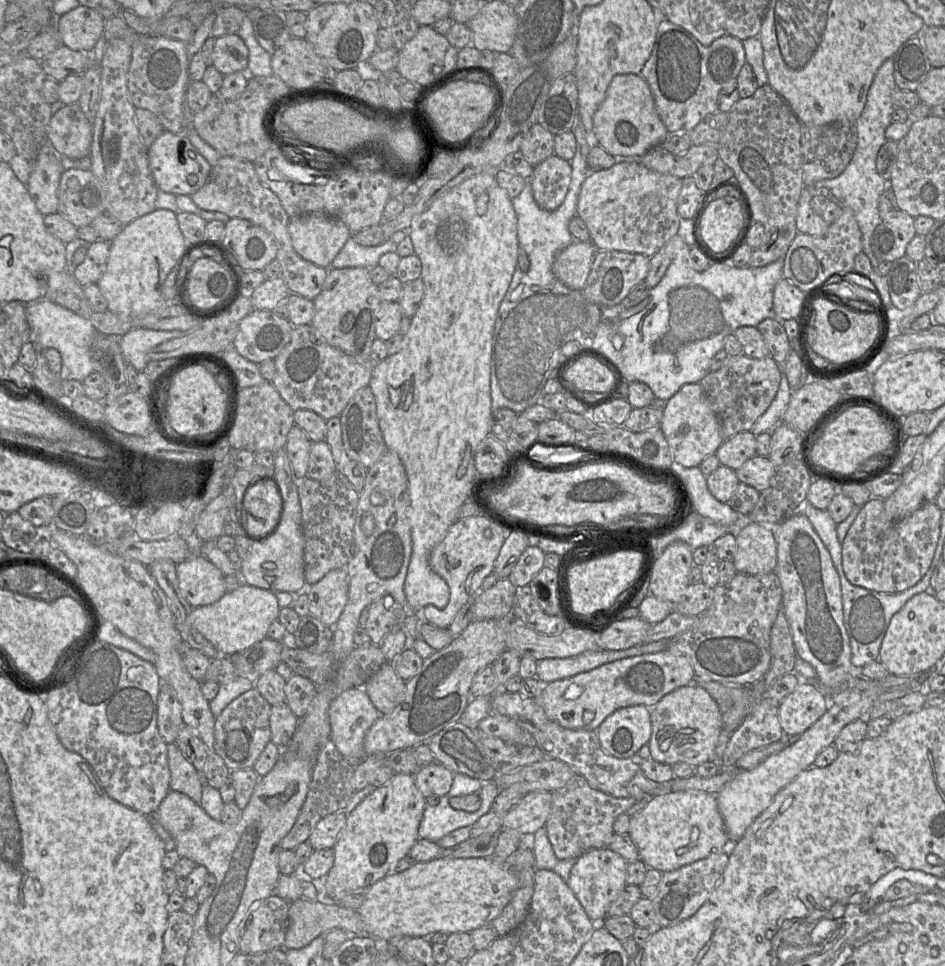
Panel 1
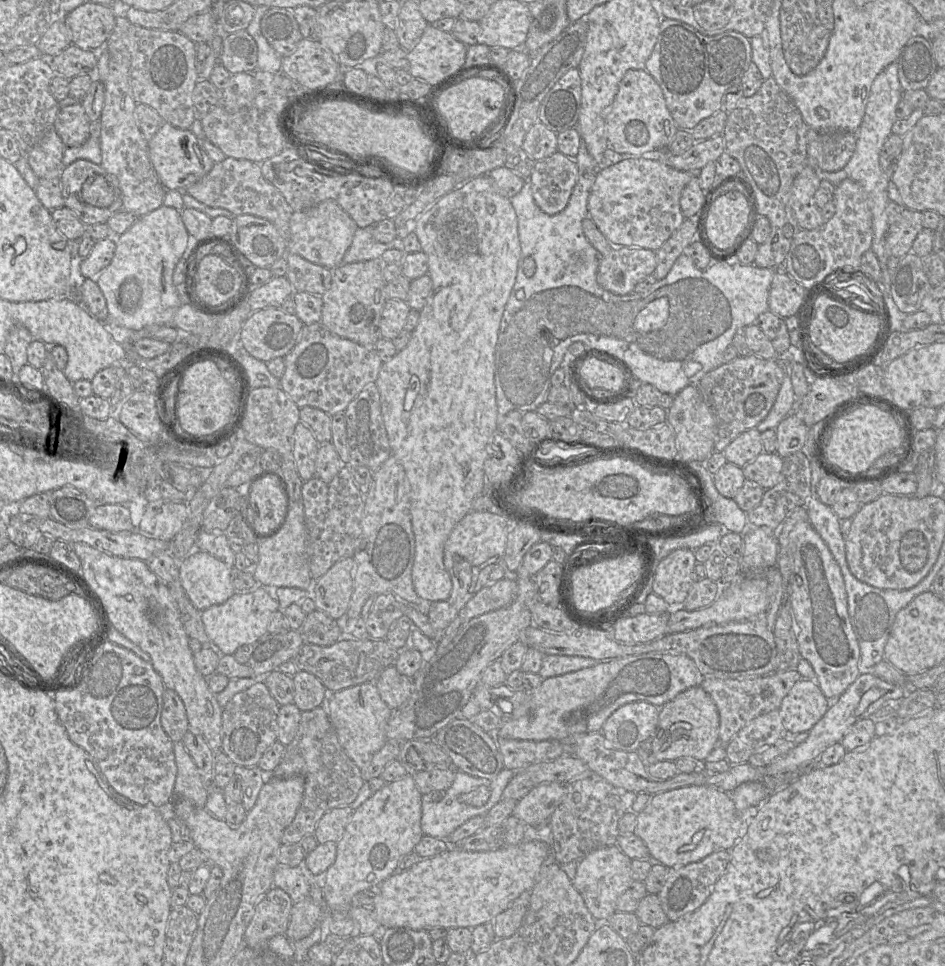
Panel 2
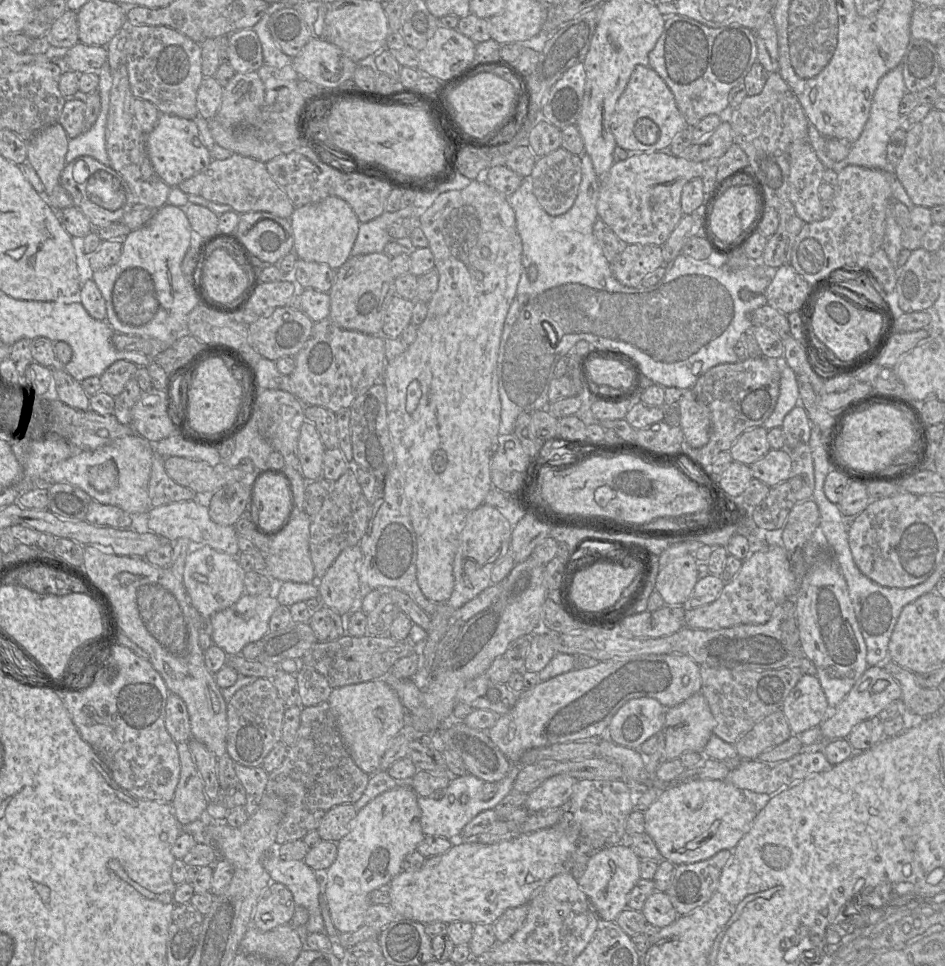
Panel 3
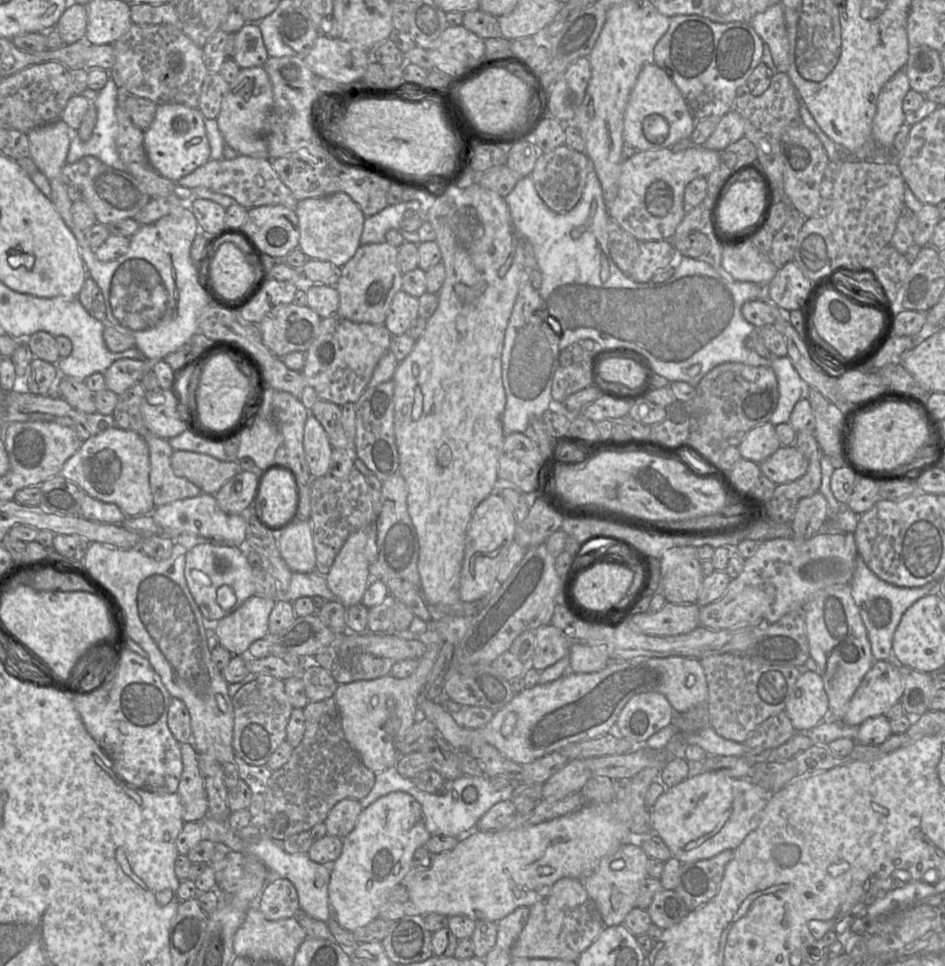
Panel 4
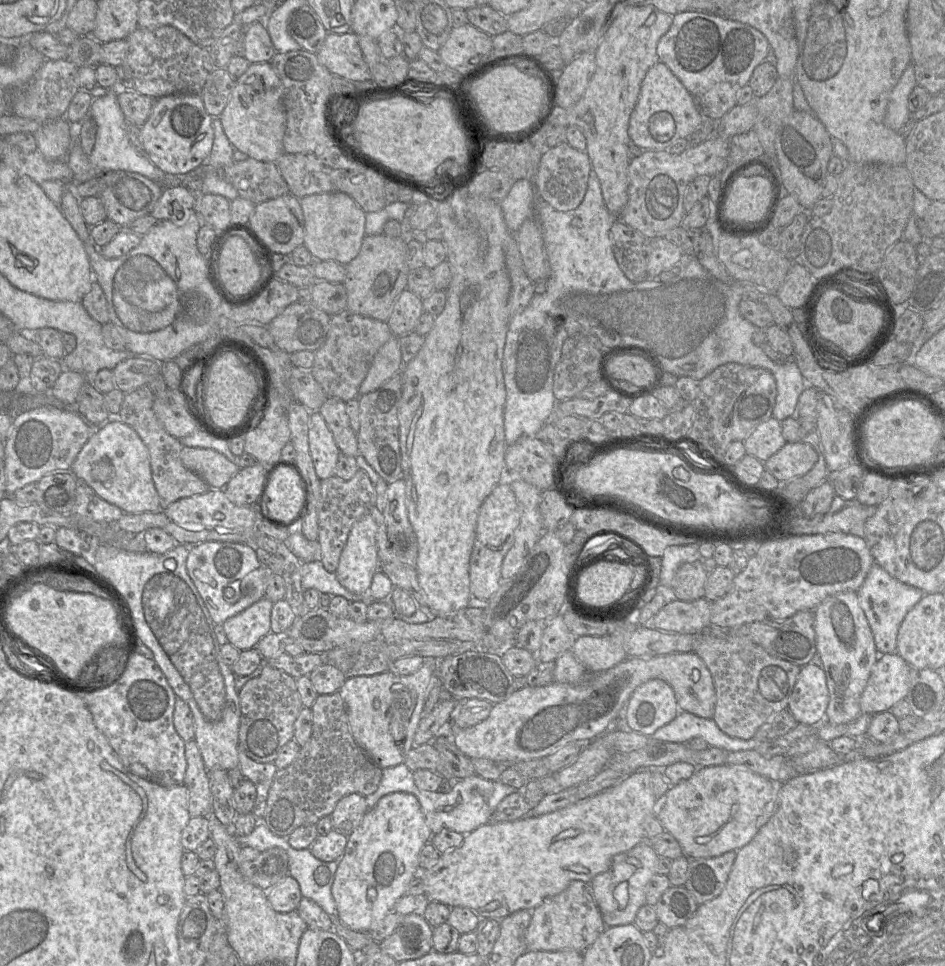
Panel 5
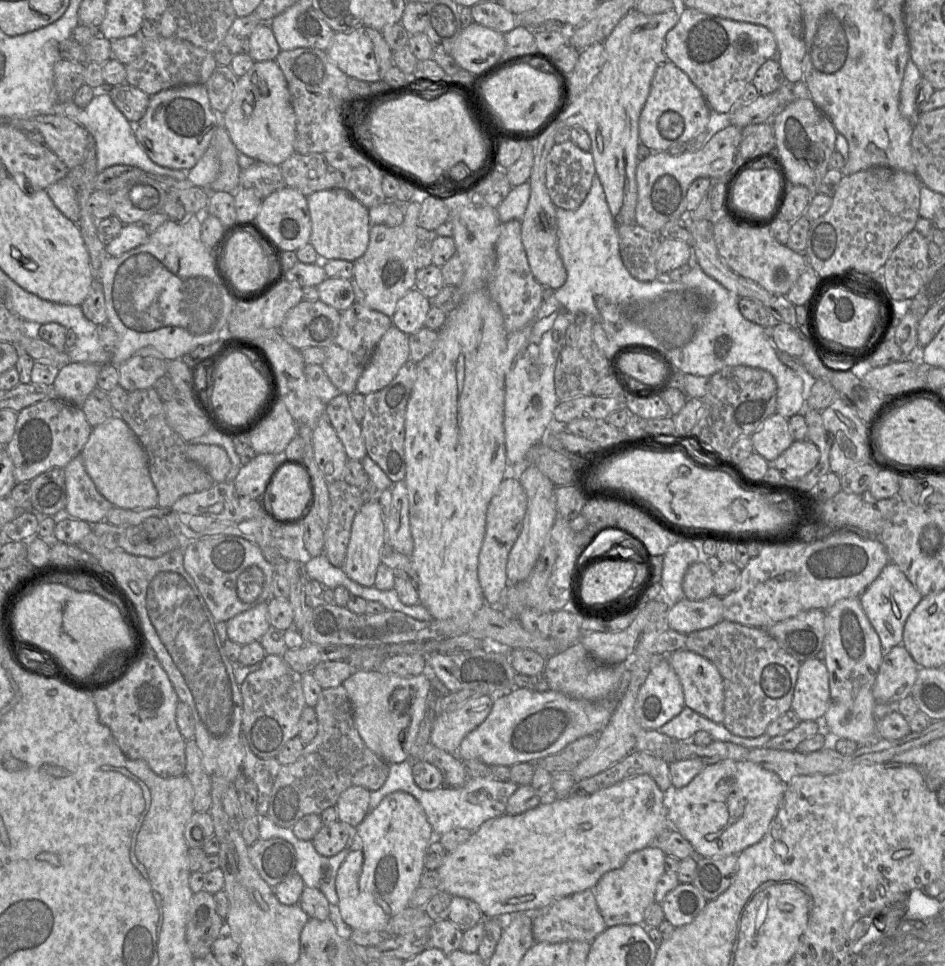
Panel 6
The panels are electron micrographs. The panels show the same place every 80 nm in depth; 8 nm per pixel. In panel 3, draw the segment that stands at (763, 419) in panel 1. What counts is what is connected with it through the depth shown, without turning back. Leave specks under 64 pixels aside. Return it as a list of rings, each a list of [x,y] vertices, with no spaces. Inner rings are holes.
[[[784,357],[764,358],[780,374],[780,393],[769,418],[763,423],[767,430],[781,427],[786,415],[800,402],[797,376]]]

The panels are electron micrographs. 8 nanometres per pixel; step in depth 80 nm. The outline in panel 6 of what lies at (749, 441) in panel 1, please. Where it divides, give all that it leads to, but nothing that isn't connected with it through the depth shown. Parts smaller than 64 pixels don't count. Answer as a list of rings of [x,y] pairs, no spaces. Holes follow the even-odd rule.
[[[778,413],[769,416],[750,437],[754,451],[773,462],[794,441],[788,419]]]

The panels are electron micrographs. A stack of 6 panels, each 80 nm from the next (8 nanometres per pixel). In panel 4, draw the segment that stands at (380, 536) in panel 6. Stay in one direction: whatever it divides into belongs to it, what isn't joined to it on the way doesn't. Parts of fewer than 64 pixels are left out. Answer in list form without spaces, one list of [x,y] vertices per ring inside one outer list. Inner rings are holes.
[[[369,526],[352,533],[325,576],[328,588],[346,608],[361,603],[370,584],[368,534]]]

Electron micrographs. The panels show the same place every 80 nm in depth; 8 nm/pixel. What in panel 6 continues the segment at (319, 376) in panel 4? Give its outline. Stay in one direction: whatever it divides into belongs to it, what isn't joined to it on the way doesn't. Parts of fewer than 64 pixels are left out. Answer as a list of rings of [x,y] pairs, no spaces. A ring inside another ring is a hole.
[[[354,302],[341,312],[337,335],[325,348],[325,360],[321,364],[328,378],[340,393],[351,395],[356,391],[357,381],[368,365],[375,347],[392,325],[391,317],[358,302]]]

